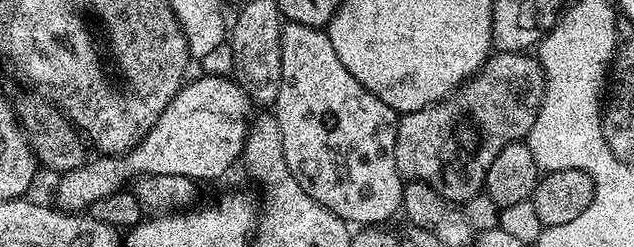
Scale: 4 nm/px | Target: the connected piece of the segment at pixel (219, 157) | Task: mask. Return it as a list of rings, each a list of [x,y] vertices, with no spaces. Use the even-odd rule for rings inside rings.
[[[207,74],[204,78],[192,77],[169,100],[165,112],[157,116],[157,124],[149,128],[149,132],[130,150],[128,154],[114,156],[95,156],[95,159],[76,164],[72,170],[66,171],[63,178],[55,186],[54,205],[61,211],[83,212],[90,208],[97,200],[122,191],[127,181],[138,180],[145,174],[157,176],[185,176],[202,180],[202,178],[219,178],[231,170],[231,165],[238,163],[243,156],[243,145],[247,139],[249,123],[252,121],[253,103],[247,91],[239,85],[234,77],[222,78],[219,74]]]

